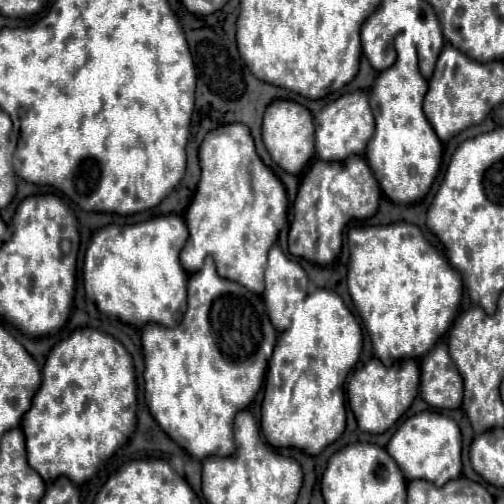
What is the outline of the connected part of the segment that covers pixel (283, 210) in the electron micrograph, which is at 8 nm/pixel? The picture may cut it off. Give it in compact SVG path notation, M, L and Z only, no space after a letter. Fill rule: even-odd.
M240 122L224 124L210 130L198 148L198 160L200 160L200 180L196 194L186 210L186 226L190 230L190 238L182 248L180 264L188 274L192 274L202 268L202 260L206 256L212 256L216 262L216 270L218 274L222 274L222 278L238 282L248 290L254 290L254 294L262 294L266 254L270 246L276 242L280 228L287 223L289 202L284 184L260 160L250 130Z

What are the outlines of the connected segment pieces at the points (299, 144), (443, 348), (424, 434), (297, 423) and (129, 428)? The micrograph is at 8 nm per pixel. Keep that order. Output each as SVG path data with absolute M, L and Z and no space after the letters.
M274 100L266 112L262 122L262 140L272 160L290 174L302 174L308 162L314 156L314 122L308 108L294 100Z
M438 342L422 358L420 396L436 410L454 410L462 404L462 378L448 354L446 342Z
M424 410L418 412L402 422L402 426L396 430L392 440L386 446L388 454L398 462L402 474L406 480L428 480L428 482L440 482L438 486L446 484L448 480L454 480L460 476L462 470L462 436L458 424L436 412L436 410Z
M318 288L296 302L290 326L280 332L270 358L262 400L260 428L268 444L294 446L310 456L338 440L346 428L344 380L358 362L362 350L362 328L342 298Z
M78 328L70 338L56 344L46 358L42 370L42 388L34 396L32 410L24 416L26 452L30 466L46 484L58 476L70 478L74 484L84 484L115 452L128 442L136 427L136 378L132 356L110 334L94 328Z

